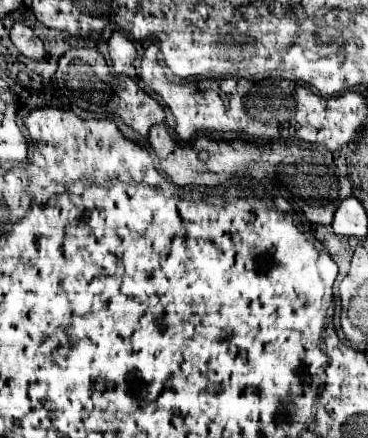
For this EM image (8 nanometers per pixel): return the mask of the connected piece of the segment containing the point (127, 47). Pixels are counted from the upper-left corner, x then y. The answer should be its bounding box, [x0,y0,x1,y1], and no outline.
[108,33,136,75]

